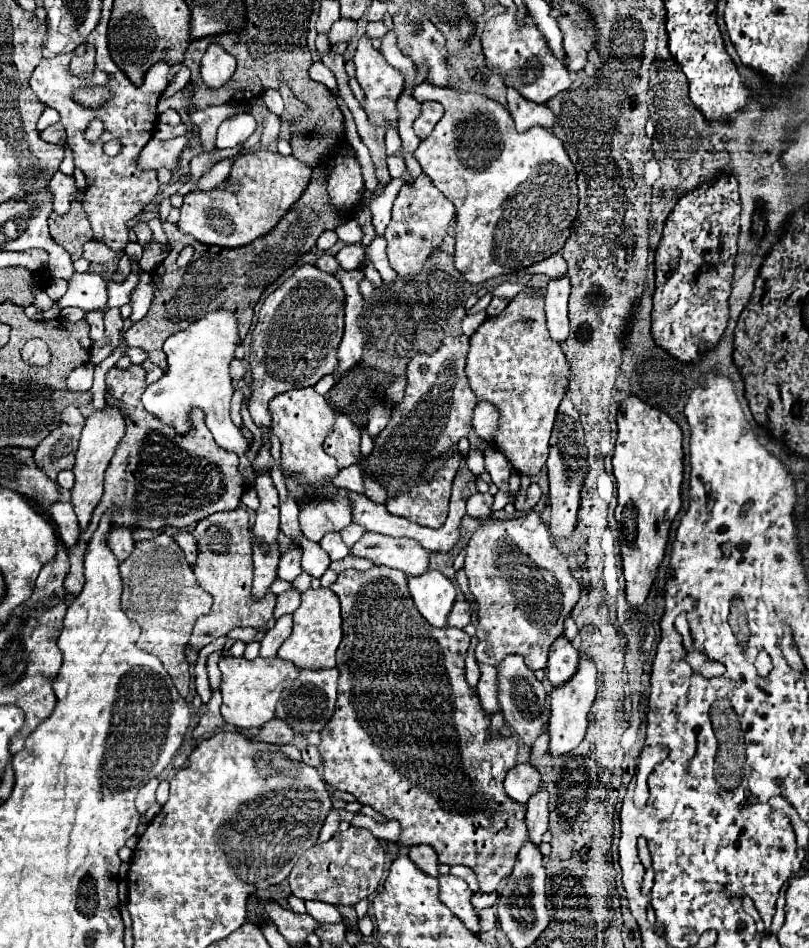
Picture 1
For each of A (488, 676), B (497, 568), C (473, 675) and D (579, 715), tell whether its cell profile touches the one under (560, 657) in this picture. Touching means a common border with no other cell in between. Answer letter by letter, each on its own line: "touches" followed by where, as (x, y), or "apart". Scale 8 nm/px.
A: apart
B: touches (549, 650)
C: apart
D: touches (573, 675)

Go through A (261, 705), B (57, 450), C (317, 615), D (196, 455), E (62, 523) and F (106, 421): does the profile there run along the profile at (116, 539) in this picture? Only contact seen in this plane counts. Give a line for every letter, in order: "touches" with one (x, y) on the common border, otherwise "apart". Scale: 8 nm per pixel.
A: apart
B: apart
C: apart
D: touches (123, 526)
E: apart
F: apart

